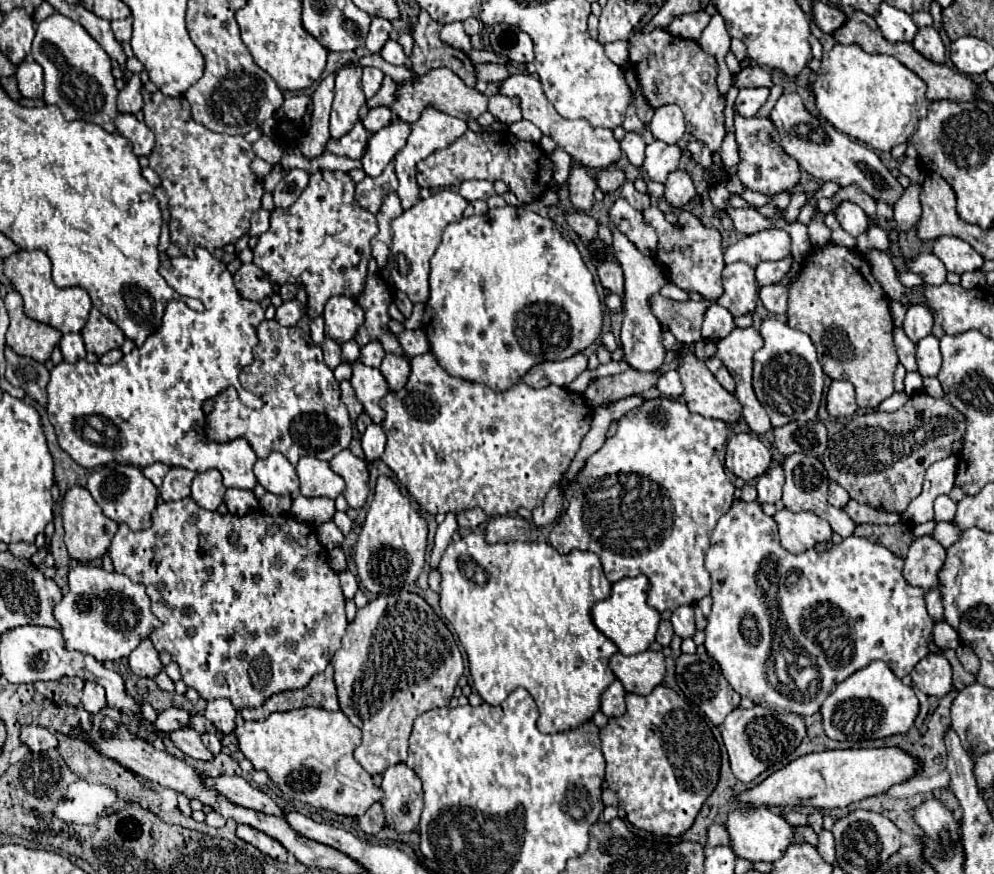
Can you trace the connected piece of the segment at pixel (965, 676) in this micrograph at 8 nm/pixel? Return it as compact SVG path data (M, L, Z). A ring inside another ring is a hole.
M932 637L931 640L929 640L929 650L936 654L943 654L943 656L949 660L949 664L951 664L951 668L953 668L953 686L955 686L957 690L961 690L961 688L965 688L967 684L975 682L975 676L973 676L973 674L969 674L969 672L961 666L961 662L957 660L957 656L955 656L955 652L953 652L953 650L939 650L935 646Z

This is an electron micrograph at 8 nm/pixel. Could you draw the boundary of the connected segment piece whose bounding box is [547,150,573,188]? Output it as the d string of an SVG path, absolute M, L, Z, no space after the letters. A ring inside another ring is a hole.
M555 150L551 154L547 154L553 164L555 164L555 172L553 172L553 178L557 182L557 188L561 188L565 182L567 182L567 176L569 176L569 168L571 168L571 156L565 152L565 150Z

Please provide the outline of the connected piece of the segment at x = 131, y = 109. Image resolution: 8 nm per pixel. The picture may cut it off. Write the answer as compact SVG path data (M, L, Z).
M133 74L131 80L125 84L125 88L119 92L119 100L117 100L119 112L137 114L143 108L141 90L143 90L143 82L141 82L139 74Z

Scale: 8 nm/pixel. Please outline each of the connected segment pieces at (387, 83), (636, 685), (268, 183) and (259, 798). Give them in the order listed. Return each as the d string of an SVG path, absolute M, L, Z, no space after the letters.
M383 78L383 84L381 84L381 90L367 102L369 108L379 108L379 106L391 106L393 100L395 100L395 80L393 78Z
M651 650L633 656L625 656L617 652L609 660L609 668L613 670L615 678L623 684L627 692L645 696L663 682L665 656L663 652L651 652Z
M275 166L275 168L273 168L273 172L271 172L271 174L267 174L267 176L263 178L263 188L265 188L267 192L271 192L271 190L275 188L275 184L277 184L285 174L287 174L285 170L281 170L281 168L277 168L277 166Z
M201 776L201 778L207 786L225 794L233 804L239 804L257 812L273 814L273 816L285 814L285 810L269 794L261 792L259 788L253 788L245 778L239 778L239 776L219 776L219 778Z

